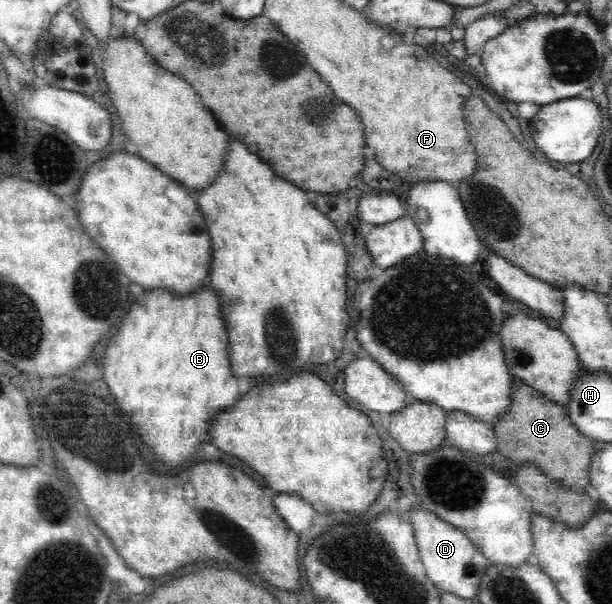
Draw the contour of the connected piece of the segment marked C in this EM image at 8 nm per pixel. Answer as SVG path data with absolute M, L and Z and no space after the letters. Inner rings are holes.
M512 378L509 405L492 423L496 434L496 448L512 461L512 465L532 463L550 479L573 488L583 486L589 490L587 473L595 441L580 434L569 422L564 407L546 399L540 391Z

